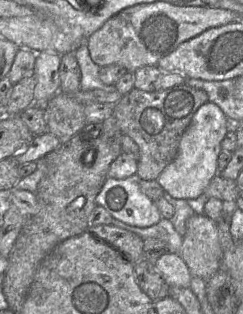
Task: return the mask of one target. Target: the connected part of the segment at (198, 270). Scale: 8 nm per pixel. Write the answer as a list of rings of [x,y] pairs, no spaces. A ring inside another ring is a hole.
[[[193,214],[186,222],[180,255],[191,275],[207,282],[222,264],[217,223],[204,214]]]

